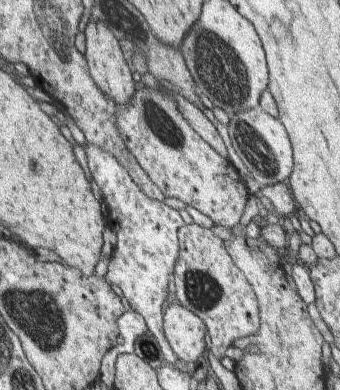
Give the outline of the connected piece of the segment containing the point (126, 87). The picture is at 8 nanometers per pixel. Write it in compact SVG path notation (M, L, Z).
M89 19L85 29L86 52L84 57L88 62L88 67L93 80L115 104L122 105L126 103L136 91L138 85L131 77L131 70L123 57L119 40L111 33L109 27L99 19Z

